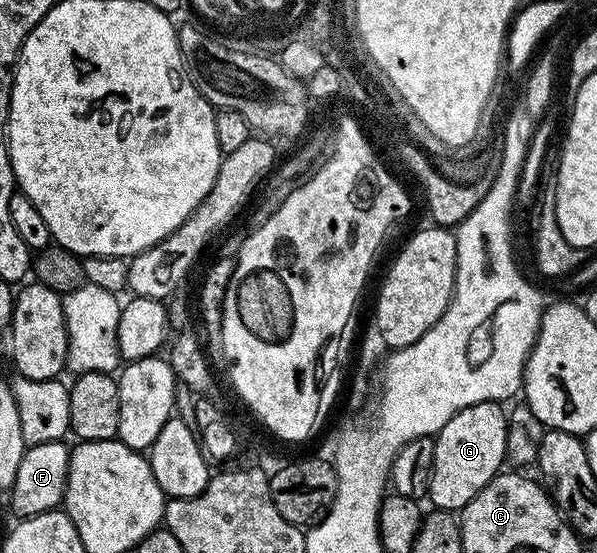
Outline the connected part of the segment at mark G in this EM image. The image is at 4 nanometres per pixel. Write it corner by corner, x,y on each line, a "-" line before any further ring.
499,403
469,405
458,411
441,428
438,435
434,436
435,452
433,453
433,469
431,470
429,488
429,500
431,499
430,506
432,508
441,511
462,512
463,506
469,501
473,501
473,497
477,497
477,493
481,493
481,489
485,489
485,485
489,485
489,481
500,474
502,467
499,466
504,466
507,458
505,441
507,440
508,416
508,412
502,411
501,408

